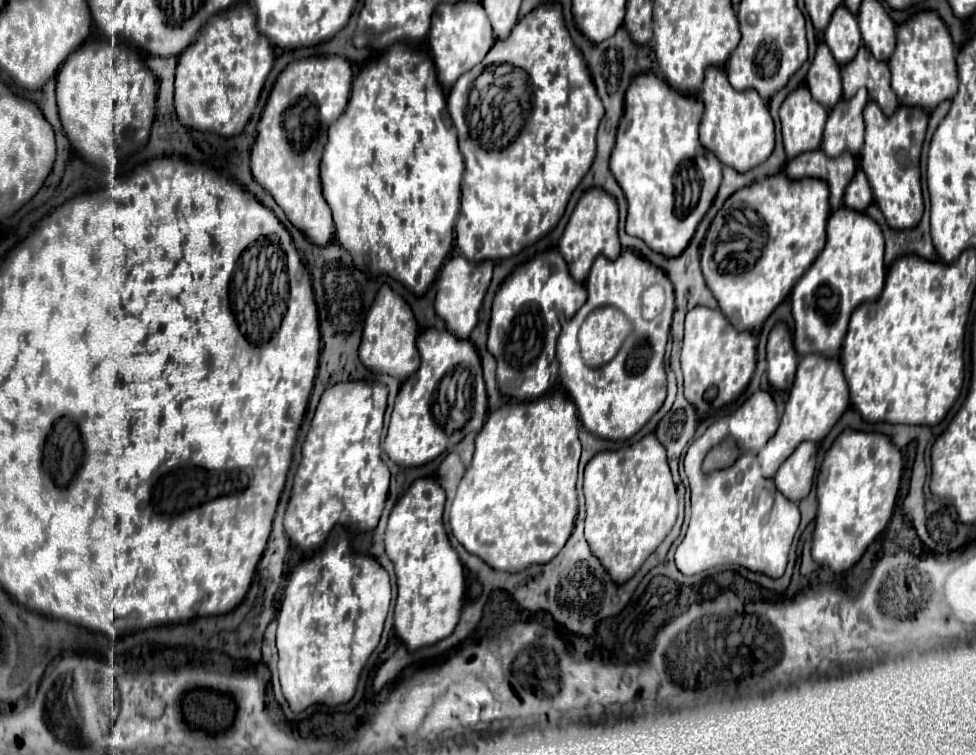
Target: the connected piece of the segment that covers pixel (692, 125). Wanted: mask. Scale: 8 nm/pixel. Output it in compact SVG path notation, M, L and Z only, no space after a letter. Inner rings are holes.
M653 73L637 75L631 81L629 91L625 95L625 115L623 115L619 131L617 131L617 145L613 149L609 169L627 197L627 205L629 205L627 227L625 227L627 235L639 237L641 241L647 243L649 249L653 249L661 255L673 257L673 255L681 255L681 251L685 251L697 225L701 223L703 215L711 207L711 203L717 195L719 183L721 183L719 159L709 159L709 153L699 143L697 127L699 127L701 115L703 115L703 103L699 99L679 95L663 79L659 79ZM681 159L697 159L697 171L701 171L701 199L697 199L697 207L693 207L693 211L689 211L689 215L685 215L685 219L677 219L677 215L675 215L677 211L673 211L673 171L677 171L677 163L681 163Z

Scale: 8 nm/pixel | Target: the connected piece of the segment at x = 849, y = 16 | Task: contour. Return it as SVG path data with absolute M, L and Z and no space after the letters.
M837 7L837 11L831 17L829 27L825 29L825 43L831 49L833 57L839 65L849 63L857 49L861 47L861 31L857 25L857 19L853 13L849 13L847 7Z

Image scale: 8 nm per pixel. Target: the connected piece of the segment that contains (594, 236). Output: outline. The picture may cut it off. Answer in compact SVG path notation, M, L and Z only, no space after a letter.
M589 189L579 199L577 207L571 213L571 219L565 227L565 233L559 241L559 251L563 259L567 261L569 273L577 283L583 283L589 275L589 267L593 265L593 259L597 255L605 255L607 259L617 259L621 255L621 243L617 235L617 201L601 191L601 189Z

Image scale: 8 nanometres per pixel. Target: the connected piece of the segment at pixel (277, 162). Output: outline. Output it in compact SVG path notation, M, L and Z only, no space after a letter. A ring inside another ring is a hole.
M311 57L293 61L277 79L251 149L251 175L273 195L289 221L317 247L333 241L333 217L321 193L319 163L329 125L343 113L351 93L351 63L343 57Z

